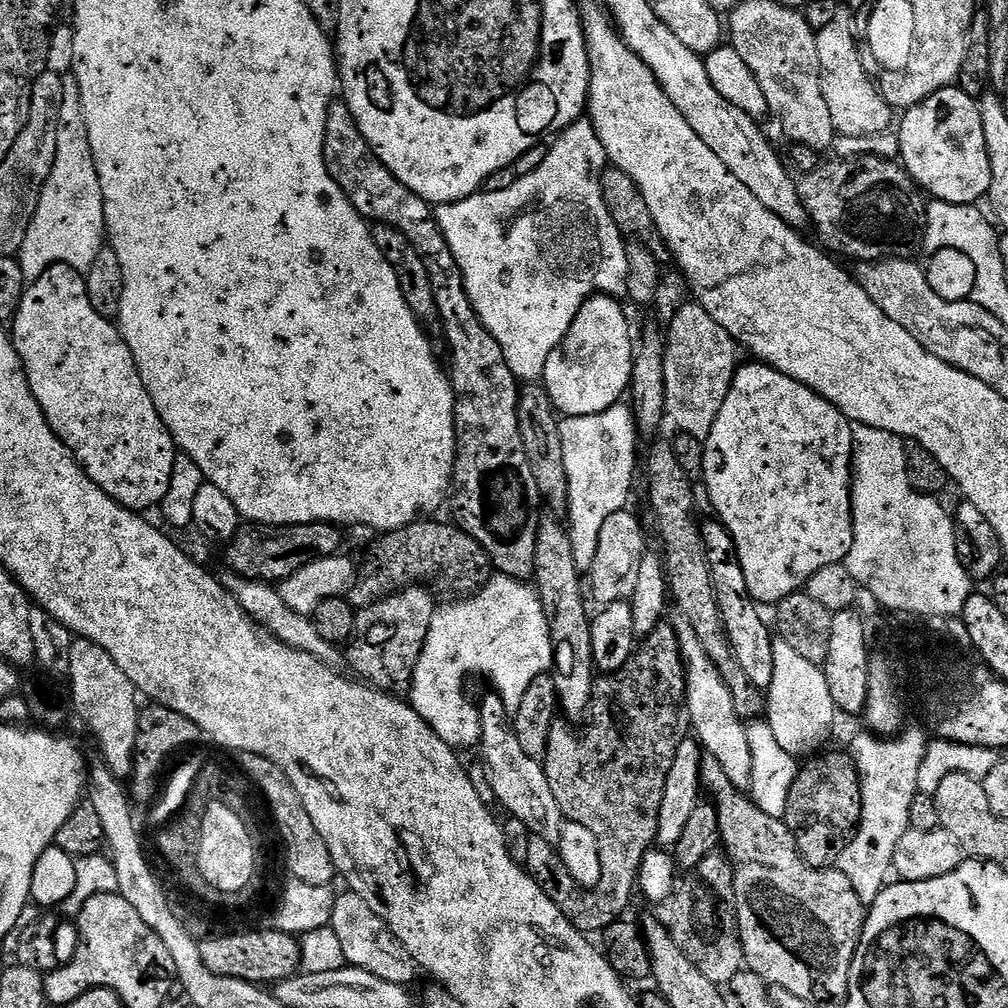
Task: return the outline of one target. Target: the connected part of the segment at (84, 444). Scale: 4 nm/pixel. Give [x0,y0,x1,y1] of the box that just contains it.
[10,264,178,514]

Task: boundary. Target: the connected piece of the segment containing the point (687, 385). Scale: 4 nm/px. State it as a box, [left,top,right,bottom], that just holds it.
[664,303,738,441]

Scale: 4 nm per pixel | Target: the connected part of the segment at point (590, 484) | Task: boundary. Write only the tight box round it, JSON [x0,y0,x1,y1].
[561,403,637,570]

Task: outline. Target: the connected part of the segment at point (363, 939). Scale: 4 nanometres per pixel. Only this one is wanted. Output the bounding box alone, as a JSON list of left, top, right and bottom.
[330,890,418,987]

